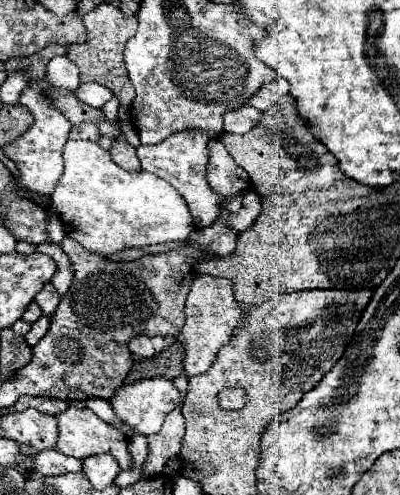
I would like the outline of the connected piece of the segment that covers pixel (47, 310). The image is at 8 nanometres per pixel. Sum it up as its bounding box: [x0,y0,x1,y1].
[35,283,59,315]

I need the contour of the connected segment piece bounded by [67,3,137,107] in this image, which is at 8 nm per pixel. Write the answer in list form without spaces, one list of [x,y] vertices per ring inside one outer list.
[[[101,3],[83,17],[83,23],[87,27],[87,41],[81,45],[69,45],[69,51],[67,51],[67,57],[81,71],[81,83],[97,81],[113,89],[113,95],[119,99],[121,106],[130,107],[135,98],[135,89],[129,83],[125,61],[123,61],[123,51],[125,51],[127,41],[137,31],[137,17],[127,17],[125,13],[121,13],[119,7],[111,3]]]

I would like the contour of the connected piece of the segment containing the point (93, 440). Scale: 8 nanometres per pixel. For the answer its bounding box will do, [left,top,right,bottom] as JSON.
[55,409,133,471]

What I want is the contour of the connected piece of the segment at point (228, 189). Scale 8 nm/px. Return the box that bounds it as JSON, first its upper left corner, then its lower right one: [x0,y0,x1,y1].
[207,139,249,197]

